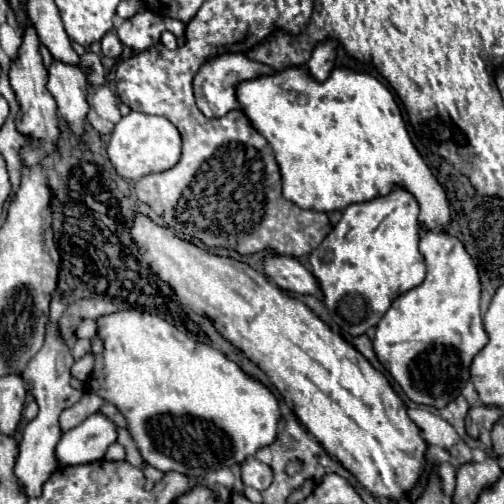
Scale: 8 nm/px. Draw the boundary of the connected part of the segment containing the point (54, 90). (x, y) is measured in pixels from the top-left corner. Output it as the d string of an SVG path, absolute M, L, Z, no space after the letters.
M54 58L48 66L48 90L58 104L58 114L76 134L82 134L82 124L90 106L86 102L86 74L80 66L64 64Z

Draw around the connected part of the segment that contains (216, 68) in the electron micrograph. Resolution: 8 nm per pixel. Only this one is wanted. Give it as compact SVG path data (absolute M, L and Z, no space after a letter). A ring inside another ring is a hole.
M222 54L222 56L216 56L216 58L208 60L198 70L198 74L194 78L196 104L202 110L202 114L208 116L208 118L220 118L220 116L228 114L230 110L240 110L240 102L236 100L238 84L242 84L246 80L260 78L260 76L272 76L274 74L274 70L270 66L256 62L256 60L250 60L246 54Z

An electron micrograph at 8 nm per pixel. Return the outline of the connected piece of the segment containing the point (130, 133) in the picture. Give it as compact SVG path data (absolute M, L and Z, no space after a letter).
M130 112L114 126L108 144L108 156L116 172L128 180L138 180L152 172L164 172L180 160L180 134L176 126L164 116L150 116L142 112Z

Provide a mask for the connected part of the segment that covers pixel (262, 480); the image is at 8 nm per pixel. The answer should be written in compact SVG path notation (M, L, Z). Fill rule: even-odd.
M248 458L246 462L242 462L242 482L244 486L252 486L256 490L266 490L272 482L272 470L270 466Z

